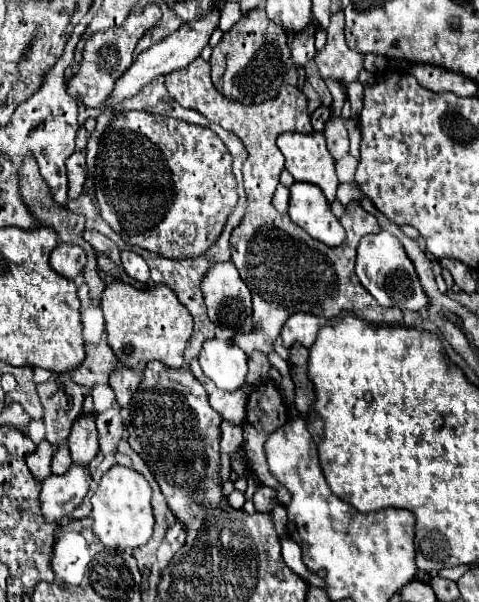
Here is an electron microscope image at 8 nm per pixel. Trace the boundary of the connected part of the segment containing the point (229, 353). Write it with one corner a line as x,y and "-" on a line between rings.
214,337
206,341
198,361
206,377
212,379
218,389
236,391
246,383
248,355
242,353
242,349
238,349
230,339
222,341

